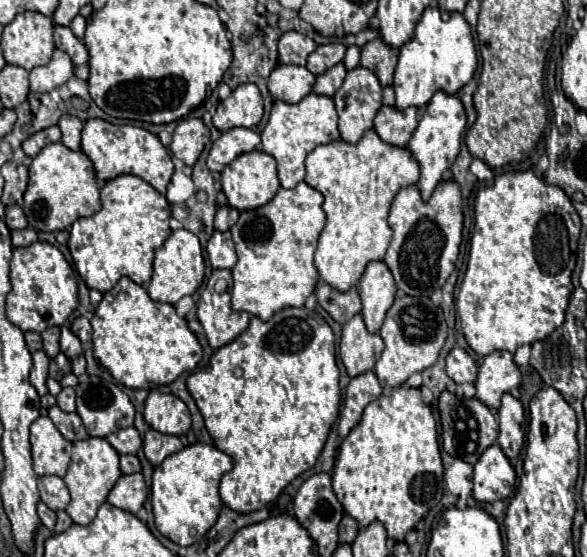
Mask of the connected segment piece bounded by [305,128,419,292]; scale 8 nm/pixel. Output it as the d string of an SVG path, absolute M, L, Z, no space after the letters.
M371 128L357 144L335 140L317 146L305 160L305 182L325 196L323 210L327 224L319 236L315 250L315 266L321 280L333 288L351 288L359 282L369 260L381 260L391 242L393 230L387 224L387 214L395 194L419 180L419 164L409 148L385 144Z

